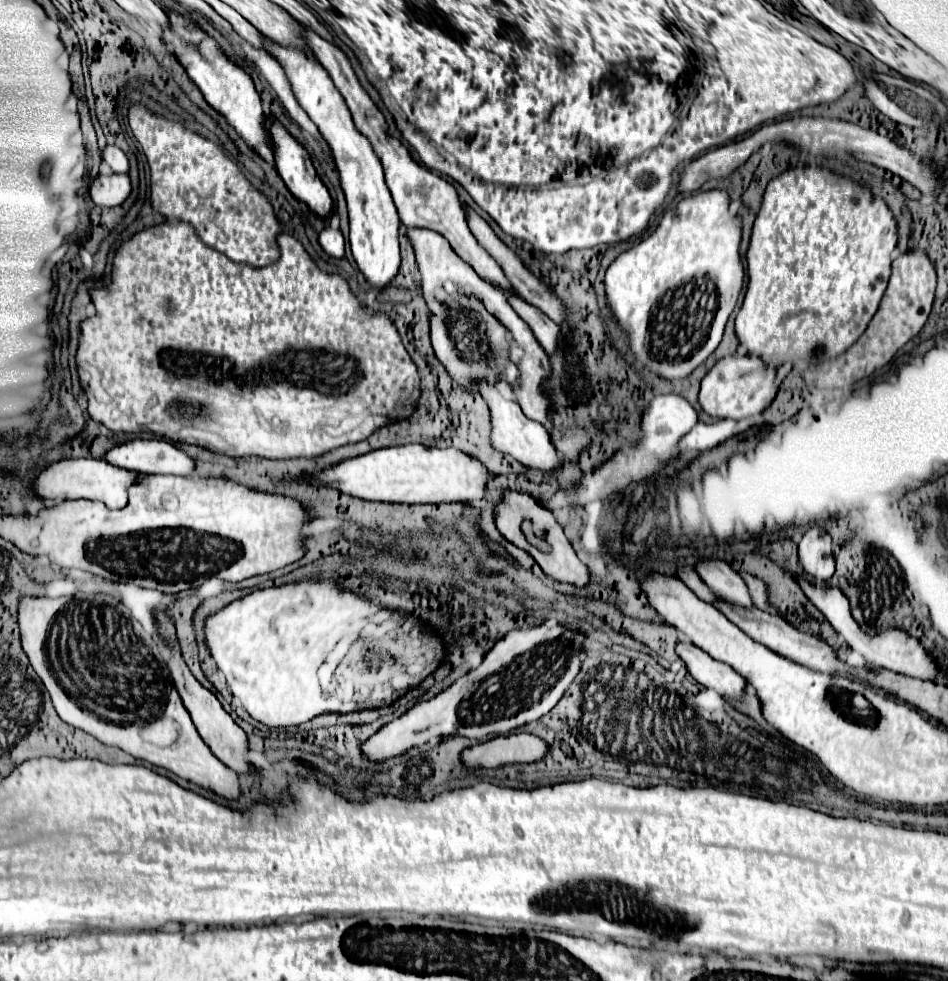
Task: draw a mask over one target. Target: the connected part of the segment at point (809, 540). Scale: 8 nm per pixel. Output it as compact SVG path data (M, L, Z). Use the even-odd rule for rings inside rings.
M812 527L804 533L798 545L798 563L814 585L828 585L835 572L835 558L832 557L832 538L824 529Z

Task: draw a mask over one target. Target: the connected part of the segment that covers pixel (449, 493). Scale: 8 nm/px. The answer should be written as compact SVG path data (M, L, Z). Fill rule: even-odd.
M402 445L402 447L388 447L388 449L378 449L378 451L370 451L366 455L360 455L360 457L354 457L354 459L344 459L340 461L338 465L332 465L332 467L326 467L318 473L310 473L310 477L298 477L298 481L292 481L292 483L304 483L304 485L310 485L310 487L328 487L328 489L336 489L338 493L344 493L344 495L350 495L350 497L358 497L358 499L366 499L366 501L382 501L382 503L440 503L440 501L480 501L484 497L484 485L486 485L486 471L482 469L480 461L466 455L466 453L460 453L456 449L424 449L424 445Z

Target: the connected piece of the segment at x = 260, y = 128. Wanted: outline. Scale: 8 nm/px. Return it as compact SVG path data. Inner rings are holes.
M172 11L168 13L168 17L170 17L172 27L168 31L164 31L164 41L166 41L166 45L174 47L178 61L186 67L190 79L198 85L198 89L202 91L208 105L212 109L216 109L236 129L236 133L244 139L244 143L252 151L258 153L260 145L266 145L268 149L272 149L272 137L266 129L266 117L262 111L262 101L254 89L250 75L242 67L232 63L222 53L222 49L204 31L200 31L194 23L182 19L180 15L176 15Z

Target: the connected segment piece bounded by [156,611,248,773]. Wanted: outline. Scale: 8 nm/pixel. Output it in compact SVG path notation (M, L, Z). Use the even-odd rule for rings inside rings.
M156 611L156 619L158 619L158 631L164 635L166 643L170 645L170 651L172 651L172 659L170 659L170 671L172 671L172 677L178 685L178 691L182 695L182 701L186 705L186 709L190 711L192 715L192 721L202 737L202 741L210 747L210 751L224 763L228 765L230 769L234 769L236 773L246 773L248 771L248 759L244 757L244 749L248 747L248 741L246 741L246 733L234 723L234 719L222 709L220 701L216 699L216 695L212 691L208 691L206 687L202 687L194 677L192 673L184 667L182 663L182 657L180 657L180 649L178 649L178 643L176 643L176 629L170 621L168 615L164 613L158 613Z

